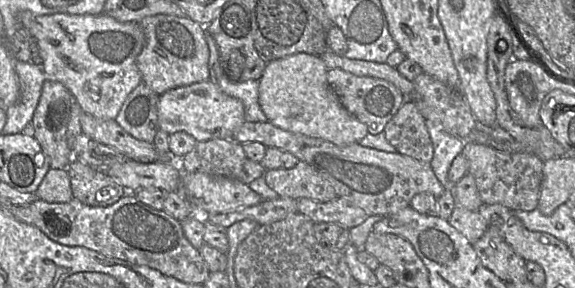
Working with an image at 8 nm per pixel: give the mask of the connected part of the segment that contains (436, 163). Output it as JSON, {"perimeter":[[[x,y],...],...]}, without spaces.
{"perimeter":[[[426,120],[426,127],[434,148],[430,166],[438,180],[447,188],[449,168],[453,160],[461,154],[465,141],[446,133],[430,120]]]}

